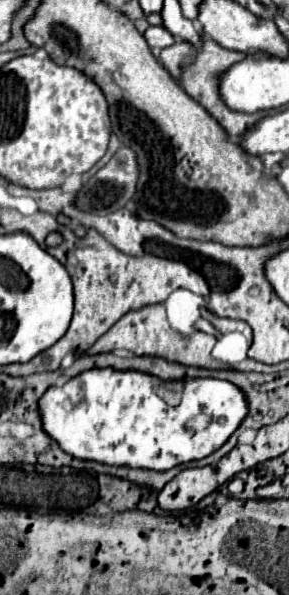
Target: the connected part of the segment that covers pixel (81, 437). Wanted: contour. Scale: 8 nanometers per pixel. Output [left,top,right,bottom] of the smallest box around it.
[41,369,247,471]

